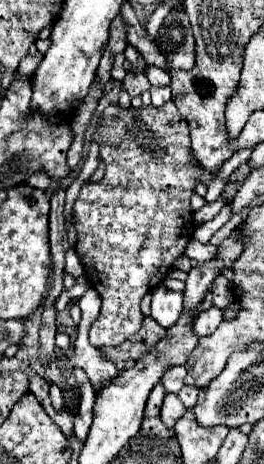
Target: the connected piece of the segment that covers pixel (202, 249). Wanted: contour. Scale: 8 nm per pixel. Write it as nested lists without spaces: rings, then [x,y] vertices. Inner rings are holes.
[[[191,238],[185,249],[185,255],[190,259],[195,259],[200,263],[206,262],[212,258],[212,253],[217,252],[217,248],[212,244],[202,244],[197,239]]]

